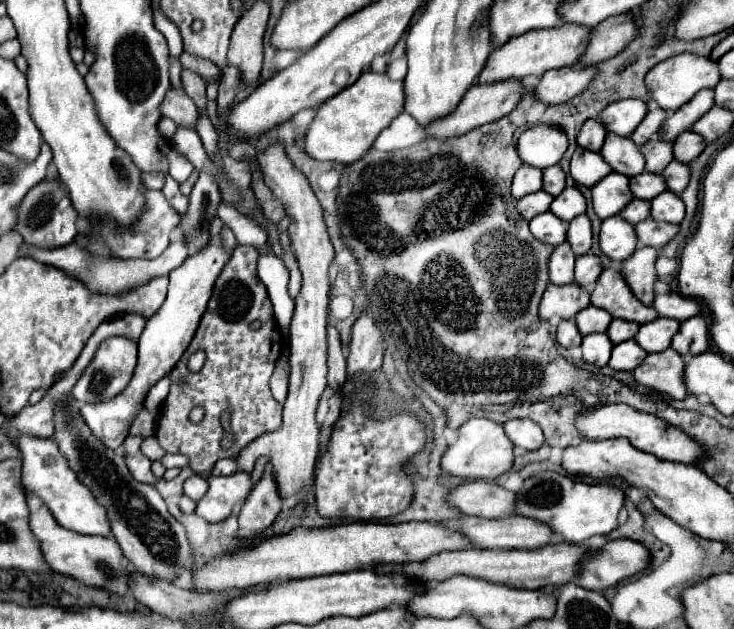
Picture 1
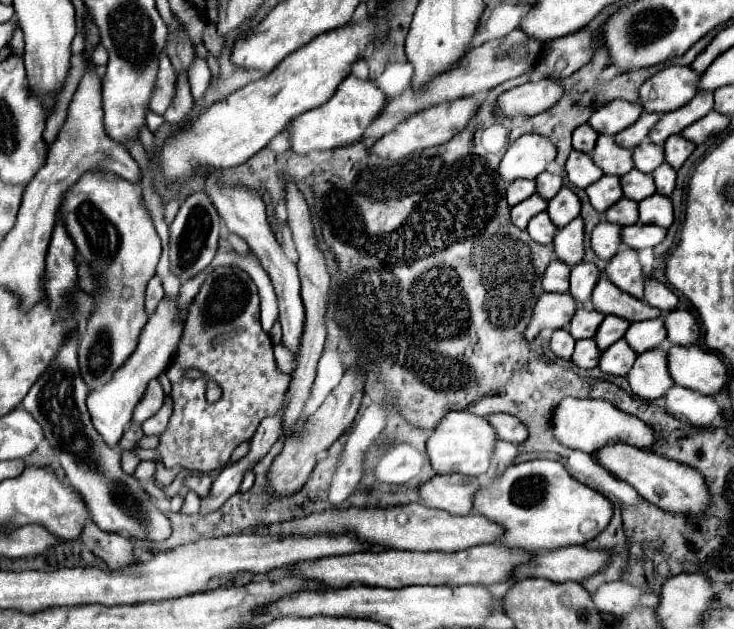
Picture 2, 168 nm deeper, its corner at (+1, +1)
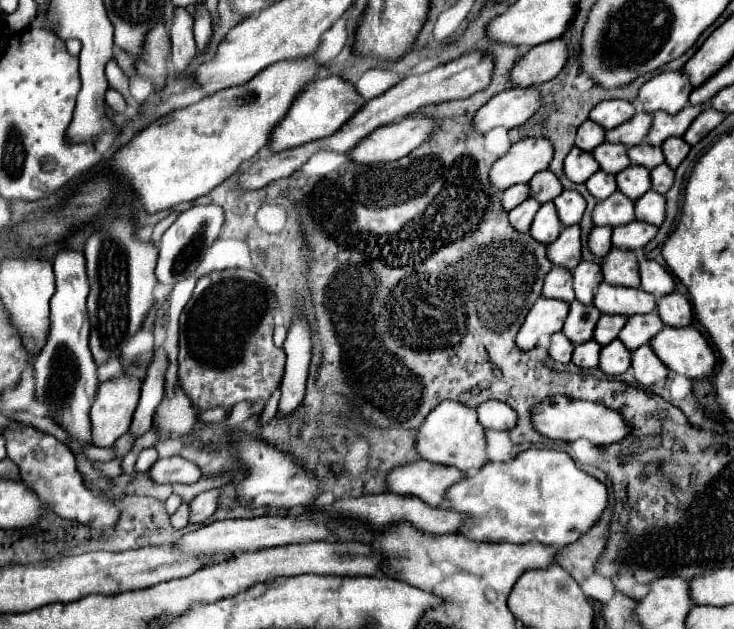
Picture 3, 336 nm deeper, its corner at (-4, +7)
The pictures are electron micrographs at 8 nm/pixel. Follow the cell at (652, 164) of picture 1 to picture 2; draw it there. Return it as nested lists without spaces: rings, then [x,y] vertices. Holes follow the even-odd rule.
[[[644,139],[636,149],[632,149],[632,159],[638,171],[652,173],[658,165],[664,163],[664,151],[660,145],[654,145],[648,139]]]

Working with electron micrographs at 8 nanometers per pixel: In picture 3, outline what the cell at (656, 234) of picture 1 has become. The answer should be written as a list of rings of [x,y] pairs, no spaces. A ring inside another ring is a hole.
[[[631,221],[627,225],[619,225],[613,229],[613,245],[621,249],[641,249],[645,247],[655,235],[657,227],[643,223],[643,221]]]

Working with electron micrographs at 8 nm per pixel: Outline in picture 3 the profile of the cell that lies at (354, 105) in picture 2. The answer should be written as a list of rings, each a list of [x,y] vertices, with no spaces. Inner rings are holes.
[[[337,75],[313,81],[293,101],[285,119],[273,129],[269,145],[273,151],[285,151],[285,149],[293,149],[297,145],[305,145],[309,141],[329,137],[333,133],[337,133],[337,129],[341,129],[341,125],[345,125],[345,121],[349,121],[349,117],[353,117],[353,113],[357,113],[357,109],[361,109],[365,103],[367,101],[357,93],[357,89]]]

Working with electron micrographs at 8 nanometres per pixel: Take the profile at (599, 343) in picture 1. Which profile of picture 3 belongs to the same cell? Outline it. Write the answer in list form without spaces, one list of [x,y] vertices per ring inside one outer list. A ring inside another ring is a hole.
[[[593,339],[577,345],[575,351],[573,351],[573,363],[577,367],[585,367],[585,369],[597,367],[597,363],[599,363],[599,349],[601,349],[601,345],[597,345],[597,341],[593,341]]]

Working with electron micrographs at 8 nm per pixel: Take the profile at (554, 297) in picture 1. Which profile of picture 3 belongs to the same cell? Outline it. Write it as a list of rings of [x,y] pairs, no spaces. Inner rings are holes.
[[[539,297],[517,333],[519,349],[529,351],[537,345],[539,337],[553,335],[553,333],[561,331],[567,311],[569,311],[569,303],[549,299],[549,297]]]

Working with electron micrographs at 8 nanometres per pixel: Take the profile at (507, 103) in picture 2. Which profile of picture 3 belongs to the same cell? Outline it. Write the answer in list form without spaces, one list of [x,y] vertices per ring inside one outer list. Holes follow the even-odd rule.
[[[511,87],[485,103],[477,111],[473,125],[479,133],[489,131],[497,125],[513,129],[529,121],[529,117],[533,117],[533,111],[537,111],[537,105],[541,105],[537,87]]]

